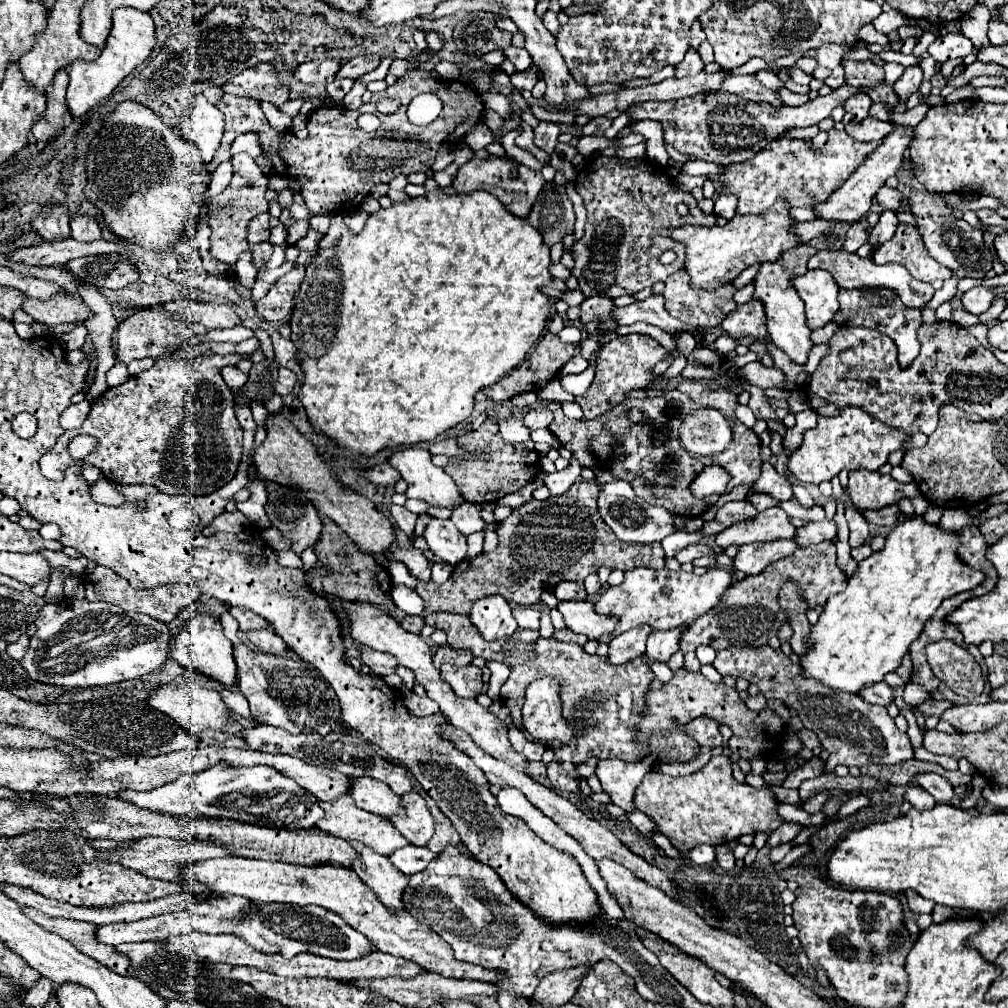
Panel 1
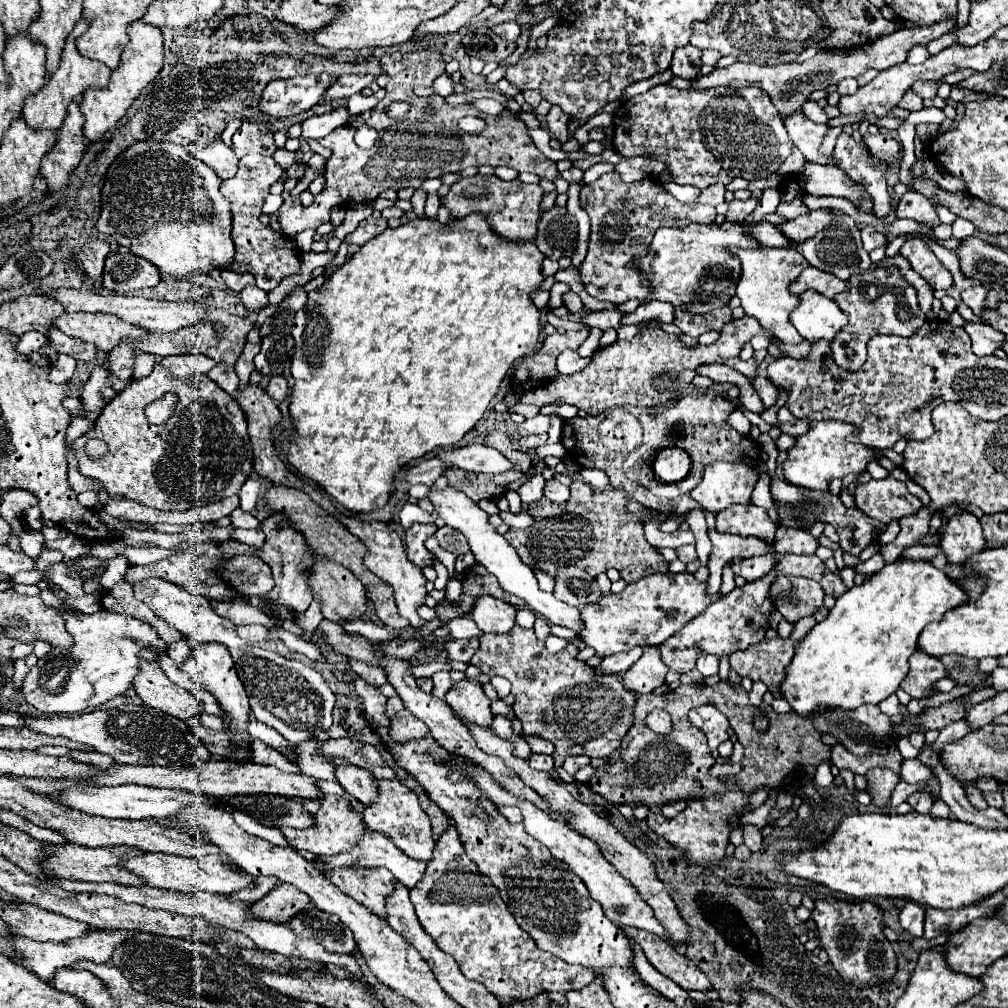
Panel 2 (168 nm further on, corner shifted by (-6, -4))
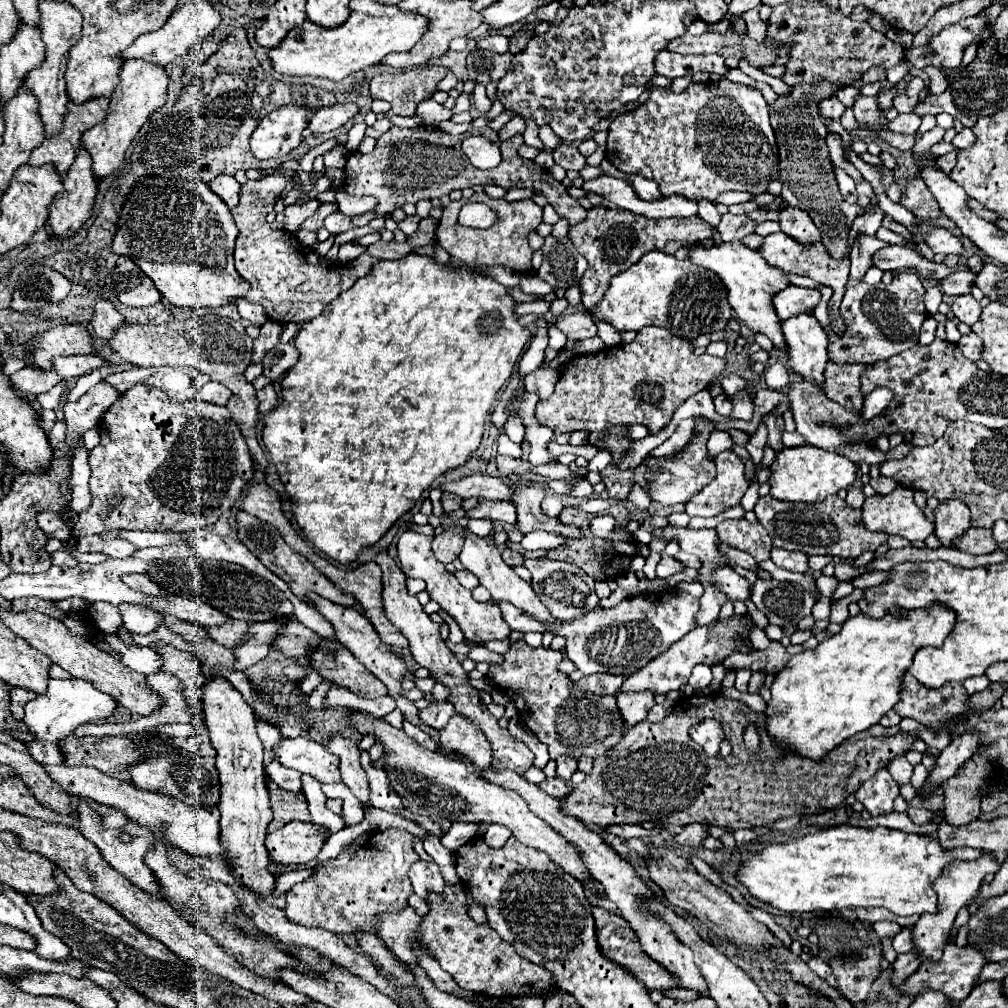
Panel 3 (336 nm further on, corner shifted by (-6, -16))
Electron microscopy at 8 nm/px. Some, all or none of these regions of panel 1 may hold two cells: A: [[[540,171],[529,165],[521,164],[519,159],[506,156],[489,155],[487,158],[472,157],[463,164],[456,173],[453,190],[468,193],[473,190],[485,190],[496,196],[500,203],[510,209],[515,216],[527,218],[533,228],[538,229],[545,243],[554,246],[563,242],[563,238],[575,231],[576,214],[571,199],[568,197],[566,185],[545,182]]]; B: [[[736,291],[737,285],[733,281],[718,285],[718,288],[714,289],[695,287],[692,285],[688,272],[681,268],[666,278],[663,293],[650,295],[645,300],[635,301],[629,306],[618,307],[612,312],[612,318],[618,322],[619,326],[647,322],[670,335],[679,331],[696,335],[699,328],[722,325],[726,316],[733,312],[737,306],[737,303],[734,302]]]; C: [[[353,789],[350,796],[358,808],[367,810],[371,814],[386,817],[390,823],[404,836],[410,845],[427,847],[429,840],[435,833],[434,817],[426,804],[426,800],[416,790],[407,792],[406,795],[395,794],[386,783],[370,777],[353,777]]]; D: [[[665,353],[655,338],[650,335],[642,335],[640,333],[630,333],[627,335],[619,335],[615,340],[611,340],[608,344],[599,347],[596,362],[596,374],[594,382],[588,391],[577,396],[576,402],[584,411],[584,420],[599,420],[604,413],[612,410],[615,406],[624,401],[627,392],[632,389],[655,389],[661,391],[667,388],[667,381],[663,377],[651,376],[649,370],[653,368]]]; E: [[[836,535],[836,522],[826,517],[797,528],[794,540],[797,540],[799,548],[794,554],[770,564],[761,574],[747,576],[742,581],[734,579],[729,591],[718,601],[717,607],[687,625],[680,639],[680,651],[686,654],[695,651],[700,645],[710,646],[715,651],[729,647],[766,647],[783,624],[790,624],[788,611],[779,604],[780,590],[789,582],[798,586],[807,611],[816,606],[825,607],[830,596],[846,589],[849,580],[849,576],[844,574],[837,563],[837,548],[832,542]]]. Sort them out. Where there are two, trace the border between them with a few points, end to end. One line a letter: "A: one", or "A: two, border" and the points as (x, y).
A: two, border (545, 182), (537, 193), (527, 217)
B: two, border (663, 293), (664, 307), (675, 318), (697, 329)
C: two, border (402, 797), (401, 805), (405, 813), (388, 817)
D: one
E: two, border (831, 541), (825, 539), (799, 547)

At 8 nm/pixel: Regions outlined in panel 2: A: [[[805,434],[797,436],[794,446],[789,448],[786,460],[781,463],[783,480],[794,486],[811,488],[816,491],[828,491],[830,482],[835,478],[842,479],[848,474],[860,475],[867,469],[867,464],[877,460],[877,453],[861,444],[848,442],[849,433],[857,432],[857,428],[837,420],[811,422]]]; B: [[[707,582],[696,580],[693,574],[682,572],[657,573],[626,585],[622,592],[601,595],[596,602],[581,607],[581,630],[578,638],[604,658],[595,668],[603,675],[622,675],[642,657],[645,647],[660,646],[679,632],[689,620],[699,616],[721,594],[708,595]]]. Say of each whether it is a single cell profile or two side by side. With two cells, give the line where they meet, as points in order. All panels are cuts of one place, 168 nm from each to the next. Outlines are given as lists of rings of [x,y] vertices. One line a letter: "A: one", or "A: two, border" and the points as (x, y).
A: one
B: two, border (642, 649), (639, 646), (635, 646), (627, 651), (616, 652), (603, 657)

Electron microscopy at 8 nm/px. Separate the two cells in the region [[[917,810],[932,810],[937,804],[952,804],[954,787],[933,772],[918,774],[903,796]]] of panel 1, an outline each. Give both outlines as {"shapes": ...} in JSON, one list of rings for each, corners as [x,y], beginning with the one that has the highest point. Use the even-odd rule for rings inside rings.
{"shapes":[[[[927,772],[926,774],[918,774],[915,778],[915,783],[926,792],[929,792],[936,799],[937,804],[953,805],[954,787],[946,778],[933,772]]],[[[913,783],[909,786],[906,793],[903,796],[904,799],[908,800],[912,807],[917,810],[932,810],[936,806],[936,799],[932,797],[929,792],[926,792],[921,786]]]]}

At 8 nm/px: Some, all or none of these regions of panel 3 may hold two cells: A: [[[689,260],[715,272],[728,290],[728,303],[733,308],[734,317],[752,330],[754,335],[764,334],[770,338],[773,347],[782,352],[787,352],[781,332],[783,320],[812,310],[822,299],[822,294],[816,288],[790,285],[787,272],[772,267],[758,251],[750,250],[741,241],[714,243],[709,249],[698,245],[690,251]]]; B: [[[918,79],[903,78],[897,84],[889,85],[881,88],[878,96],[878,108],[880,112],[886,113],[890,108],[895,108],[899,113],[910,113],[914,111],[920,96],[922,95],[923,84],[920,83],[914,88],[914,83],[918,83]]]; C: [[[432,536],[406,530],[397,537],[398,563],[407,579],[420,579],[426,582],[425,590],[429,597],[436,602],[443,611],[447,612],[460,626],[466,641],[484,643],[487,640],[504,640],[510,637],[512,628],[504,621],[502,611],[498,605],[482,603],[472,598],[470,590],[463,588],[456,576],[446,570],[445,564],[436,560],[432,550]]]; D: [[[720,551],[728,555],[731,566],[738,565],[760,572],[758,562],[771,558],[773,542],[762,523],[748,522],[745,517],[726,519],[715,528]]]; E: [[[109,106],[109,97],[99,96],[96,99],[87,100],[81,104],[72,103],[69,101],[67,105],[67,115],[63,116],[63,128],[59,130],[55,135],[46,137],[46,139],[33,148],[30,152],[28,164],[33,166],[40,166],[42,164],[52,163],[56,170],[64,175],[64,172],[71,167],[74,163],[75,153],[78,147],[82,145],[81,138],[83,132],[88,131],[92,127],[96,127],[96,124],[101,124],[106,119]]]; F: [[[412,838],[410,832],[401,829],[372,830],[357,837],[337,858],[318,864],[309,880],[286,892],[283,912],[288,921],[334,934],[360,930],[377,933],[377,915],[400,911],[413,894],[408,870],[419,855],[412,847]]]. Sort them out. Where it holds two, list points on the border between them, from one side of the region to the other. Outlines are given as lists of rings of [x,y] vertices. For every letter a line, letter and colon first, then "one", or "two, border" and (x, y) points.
A: two, border (789, 285), (781, 289), (772, 298), (772, 307), (782, 321)
B: two, border (910, 78), (905, 92), (899, 94), (893, 100), (894, 107)
C: one
D: two, border (720, 542), (746, 551), (757, 562)
E: one
F: one

